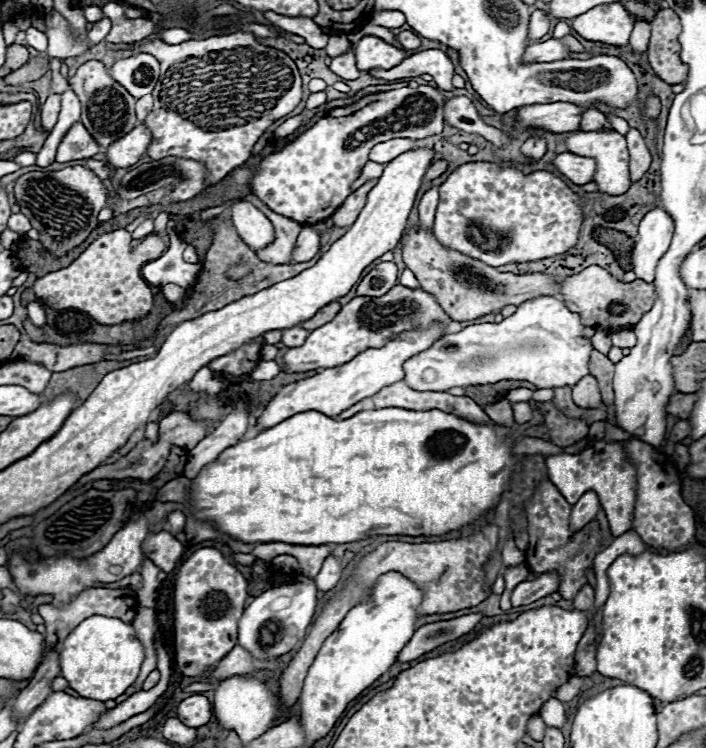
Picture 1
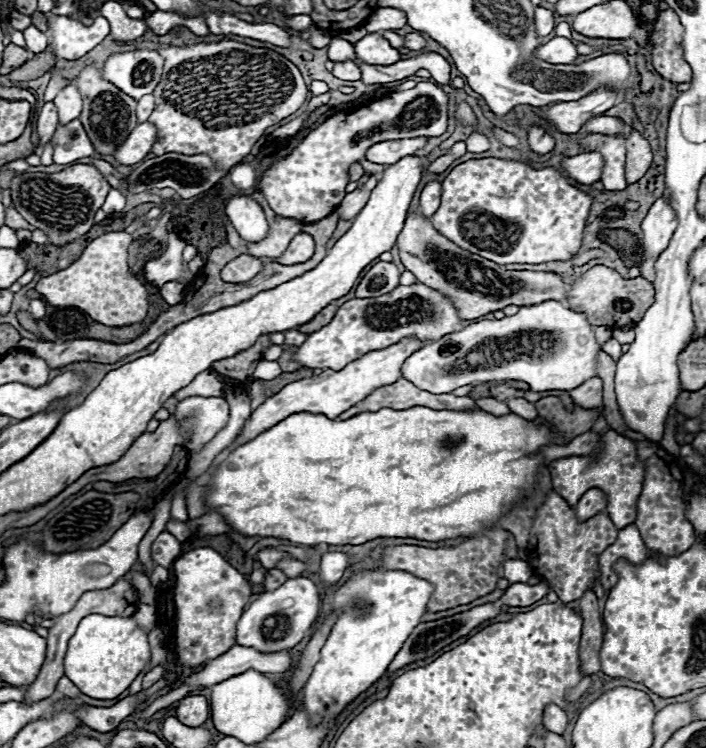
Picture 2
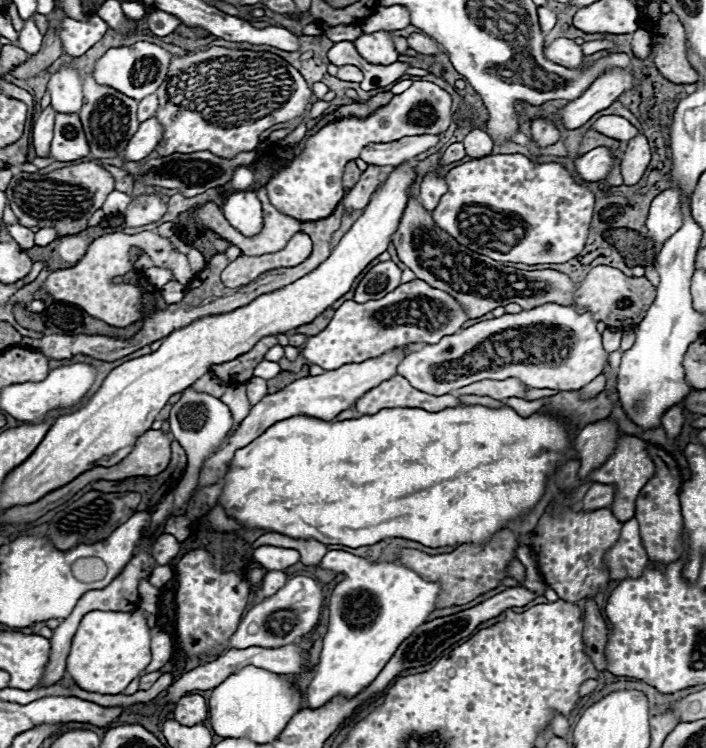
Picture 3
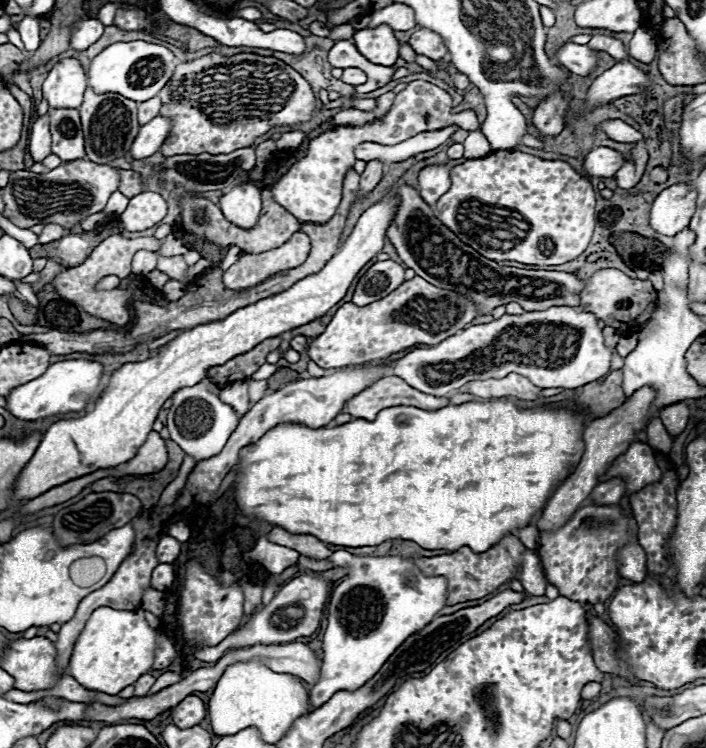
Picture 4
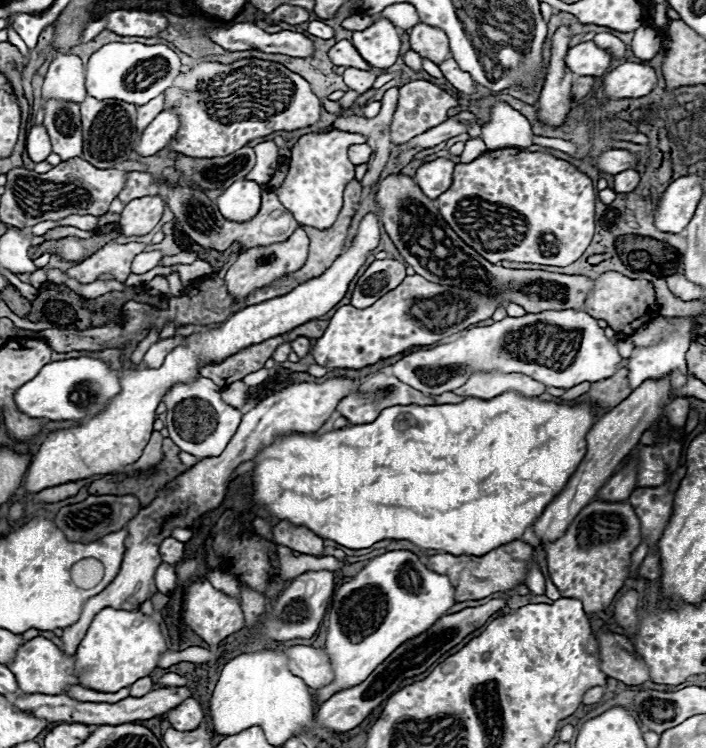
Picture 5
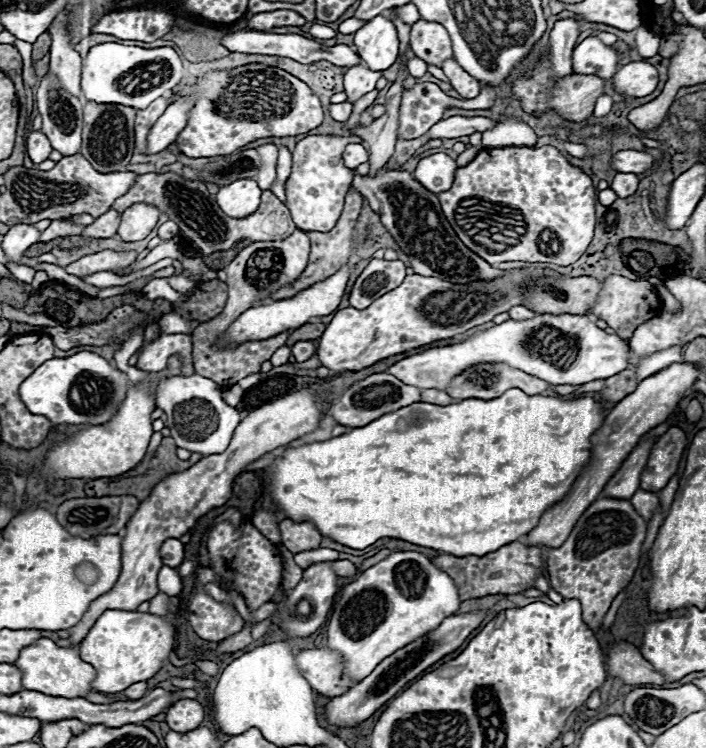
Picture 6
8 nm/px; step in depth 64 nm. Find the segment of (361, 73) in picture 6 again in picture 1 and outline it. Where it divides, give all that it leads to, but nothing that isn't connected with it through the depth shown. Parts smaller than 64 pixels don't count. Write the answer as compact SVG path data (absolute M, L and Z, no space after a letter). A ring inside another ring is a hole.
M350 50L348 54L344 56L338 56L338 58L332 58L332 64L330 64L330 70L344 78L344 80L356 80L360 76L360 70L356 68L356 60L354 60L354 50Z

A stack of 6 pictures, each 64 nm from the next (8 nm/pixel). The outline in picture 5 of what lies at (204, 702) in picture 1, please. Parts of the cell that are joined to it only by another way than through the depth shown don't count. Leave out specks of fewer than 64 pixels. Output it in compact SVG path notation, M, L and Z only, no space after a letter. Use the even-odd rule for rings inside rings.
M194 698L184 700L182 704L178 704L176 708L172 708L172 710L168 712L168 720L170 720L172 728L176 728L176 730L180 730L180 732L198 728L198 724L202 722L202 718L204 718L202 706L200 706L200 702L194 700Z

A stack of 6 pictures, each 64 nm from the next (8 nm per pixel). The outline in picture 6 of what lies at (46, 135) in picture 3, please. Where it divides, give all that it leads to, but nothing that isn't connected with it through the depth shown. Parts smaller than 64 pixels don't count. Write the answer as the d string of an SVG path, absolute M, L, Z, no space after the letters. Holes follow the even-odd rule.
M30 132L30 136L26 138L26 146L28 146L28 156L32 158L34 164L44 162L52 152L52 146L46 140L46 136L42 136L42 132Z

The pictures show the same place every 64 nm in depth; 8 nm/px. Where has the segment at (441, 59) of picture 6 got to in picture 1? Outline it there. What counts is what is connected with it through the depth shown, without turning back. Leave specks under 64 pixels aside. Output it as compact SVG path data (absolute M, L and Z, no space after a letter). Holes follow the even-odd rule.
M402 32L398 34L398 42L404 50L416 50L420 46L420 36L414 32Z

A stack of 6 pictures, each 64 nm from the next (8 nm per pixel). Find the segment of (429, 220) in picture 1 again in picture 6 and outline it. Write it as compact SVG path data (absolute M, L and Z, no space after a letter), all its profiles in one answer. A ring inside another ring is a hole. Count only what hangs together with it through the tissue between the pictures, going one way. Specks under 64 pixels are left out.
M438 152L438 154L426 156L418 162L418 166L414 170L414 178L422 186L426 186L430 192L438 194L438 192L446 192L446 188L450 188L456 168L458 168L456 160Z

